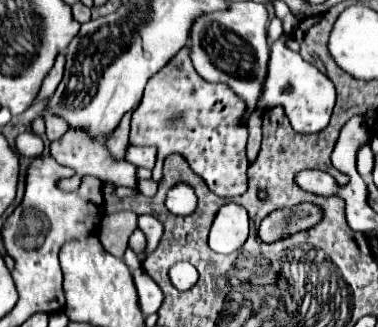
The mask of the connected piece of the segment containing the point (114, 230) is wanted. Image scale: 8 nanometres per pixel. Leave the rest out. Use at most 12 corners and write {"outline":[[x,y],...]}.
{"outline":[[105,214],[99,240],[109,254],[123,258],[137,228],[137,214]]}

